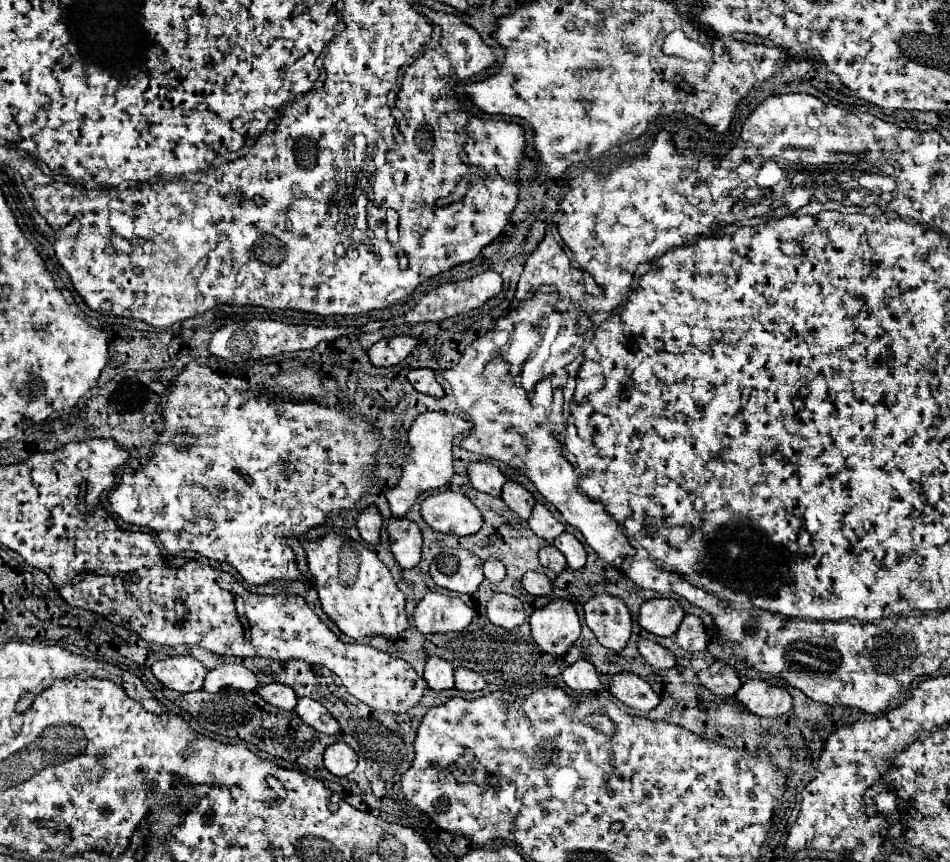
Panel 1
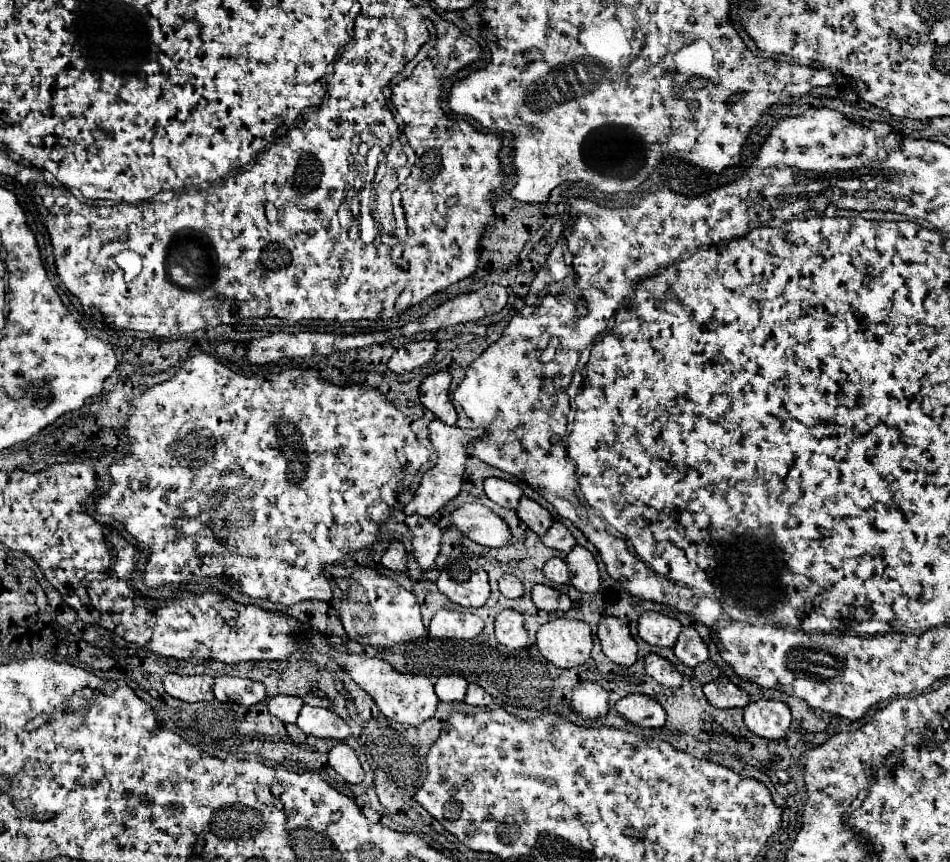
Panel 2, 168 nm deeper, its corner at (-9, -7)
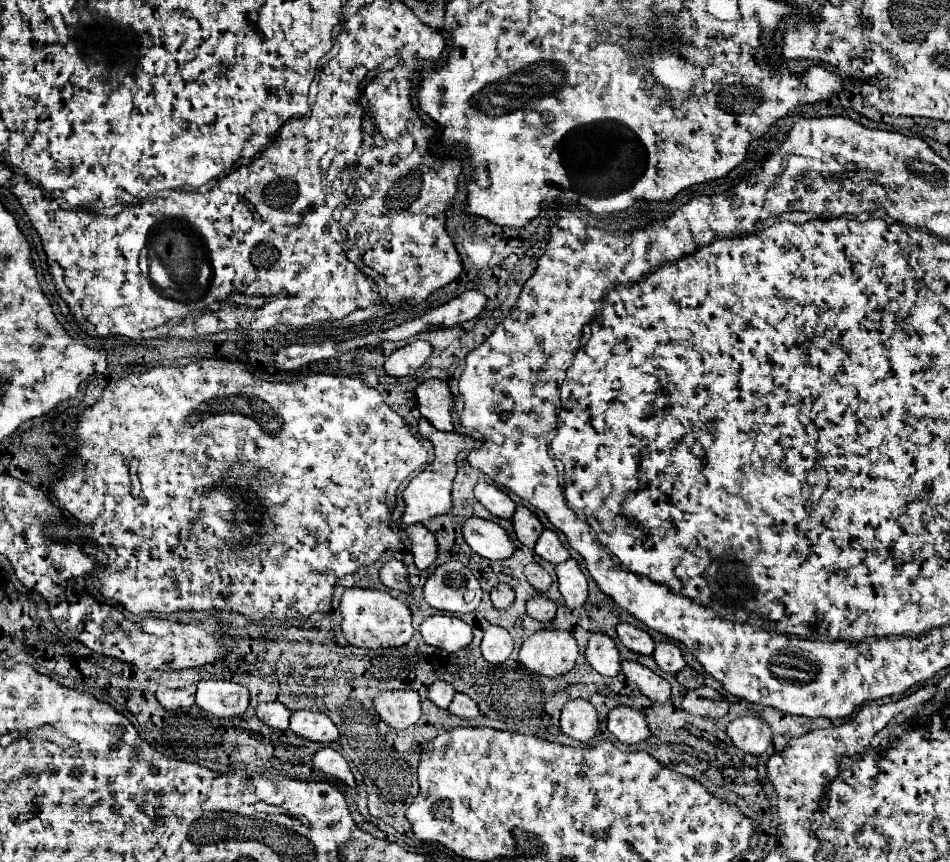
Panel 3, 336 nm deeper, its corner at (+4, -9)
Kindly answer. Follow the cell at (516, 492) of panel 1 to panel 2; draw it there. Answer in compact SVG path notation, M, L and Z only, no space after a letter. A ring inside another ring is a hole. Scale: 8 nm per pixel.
M522 496L520 504L518 504L518 510L516 510L518 518L532 530L536 532L538 536L544 536L546 530L552 526L552 516L546 508L542 508L538 502L534 502L532 498L526 498Z

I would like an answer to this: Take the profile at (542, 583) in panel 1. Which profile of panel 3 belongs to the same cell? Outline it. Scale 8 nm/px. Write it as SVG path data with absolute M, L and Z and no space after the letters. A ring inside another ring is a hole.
M535 596L535 598L531 598L529 602L527 602L527 614L533 618L533 620L539 620L539 622L551 622L553 618L555 618L555 610L557 610L557 606L555 606L555 602L551 602L549 598L545 598L545 596Z

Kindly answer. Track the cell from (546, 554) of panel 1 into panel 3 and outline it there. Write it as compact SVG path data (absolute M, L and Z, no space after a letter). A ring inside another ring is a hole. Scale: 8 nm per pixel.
M527 564L523 568L527 582L537 590L537 592L545 592L551 586L551 576L547 574L547 570L541 564Z

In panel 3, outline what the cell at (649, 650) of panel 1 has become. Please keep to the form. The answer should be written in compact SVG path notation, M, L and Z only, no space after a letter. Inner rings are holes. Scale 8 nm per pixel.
M625 660L621 662L621 670L625 672L627 680L633 682L641 690L641 694L647 696L649 700L655 700L659 704L671 700L671 684L653 670L649 670L647 666Z

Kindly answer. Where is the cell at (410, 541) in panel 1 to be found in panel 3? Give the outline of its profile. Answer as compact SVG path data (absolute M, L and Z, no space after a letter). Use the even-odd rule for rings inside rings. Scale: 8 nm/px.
M423 524L405 526L405 532L411 540L411 554L415 558L415 566L419 570L429 568L437 558L437 540L435 540L435 536Z

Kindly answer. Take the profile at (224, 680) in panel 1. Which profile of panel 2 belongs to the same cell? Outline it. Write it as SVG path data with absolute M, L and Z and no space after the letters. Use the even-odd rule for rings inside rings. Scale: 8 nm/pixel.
M216 676L214 680L214 698L220 702L238 702L244 706L252 706L256 702L264 700L264 684L254 682L254 680L244 680L244 678L234 678L234 676Z

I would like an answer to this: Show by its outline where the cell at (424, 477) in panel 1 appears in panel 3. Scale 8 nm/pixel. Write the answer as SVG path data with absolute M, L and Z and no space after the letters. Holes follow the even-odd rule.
M419 418L419 434L423 438L427 438L429 442L433 442L435 460L427 466L427 470L417 474L403 492L403 498L407 504L405 512L403 512L405 524L421 524L429 518L447 514L453 508L451 488L453 488L453 478L457 474L457 454L461 454L463 450L473 450L473 448L481 446L481 442L475 440L473 436L465 436L465 434L457 434L457 432L441 432L435 426L431 426L425 418Z

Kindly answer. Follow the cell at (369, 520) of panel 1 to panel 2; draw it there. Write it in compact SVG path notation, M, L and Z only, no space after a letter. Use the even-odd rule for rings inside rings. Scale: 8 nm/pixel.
M392 538L386 552L382 554L382 566L390 568L390 570L396 570L396 572L406 572L406 550L402 546L400 540Z

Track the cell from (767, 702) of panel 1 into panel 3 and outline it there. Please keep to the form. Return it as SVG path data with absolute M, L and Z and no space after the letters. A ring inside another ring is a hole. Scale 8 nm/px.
M741 716L727 726L727 736L733 744L753 756L763 754L771 746L771 728L755 716Z

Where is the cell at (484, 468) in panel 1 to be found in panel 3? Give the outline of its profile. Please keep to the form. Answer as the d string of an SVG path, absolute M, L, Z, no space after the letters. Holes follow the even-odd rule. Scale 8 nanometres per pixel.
M479 482L479 484L475 486L475 498L477 498L493 516L511 520L511 516L515 514L515 502L513 502L503 490L495 488L493 484Z

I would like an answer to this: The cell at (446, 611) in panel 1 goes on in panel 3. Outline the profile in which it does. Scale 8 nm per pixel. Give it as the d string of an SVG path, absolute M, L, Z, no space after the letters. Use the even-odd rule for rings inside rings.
M437 614L425 618L419 626L419 632L429 646L435 646L449 654L467 648L473 640L471 626L461 618L449 614Z

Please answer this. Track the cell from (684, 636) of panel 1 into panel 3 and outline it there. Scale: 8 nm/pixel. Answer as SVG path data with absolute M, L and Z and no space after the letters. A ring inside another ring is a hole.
M659 642L655 646L653 660L657 662L659 670L663 670L667 674L677 674L679 670L685 668L683 654L681 654L681 650L673 642Z

